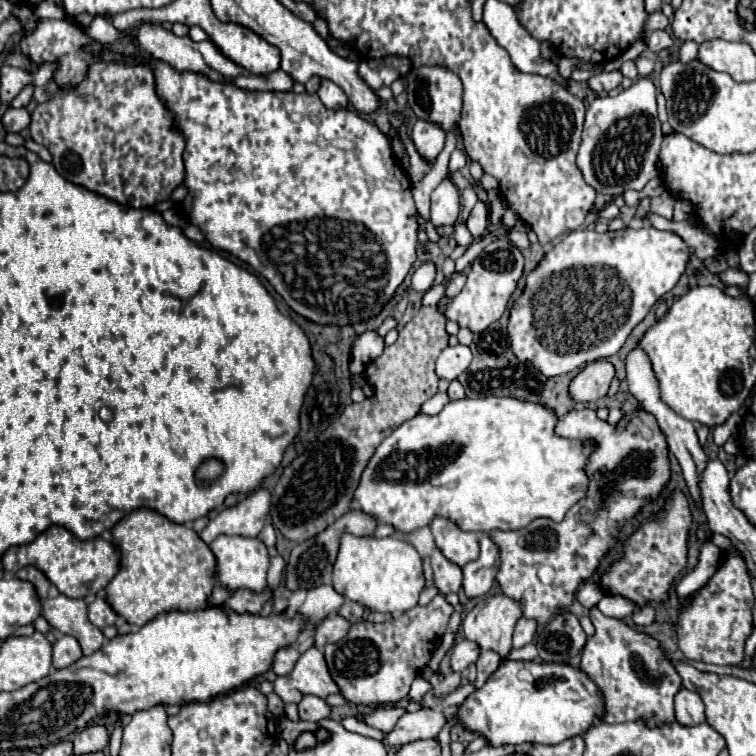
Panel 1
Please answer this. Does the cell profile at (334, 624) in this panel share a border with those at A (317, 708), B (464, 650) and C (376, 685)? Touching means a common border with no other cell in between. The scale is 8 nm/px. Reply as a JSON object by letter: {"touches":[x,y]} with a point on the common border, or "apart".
{"A":"apart","B":"apart","C":{"touches":[338,640]}}

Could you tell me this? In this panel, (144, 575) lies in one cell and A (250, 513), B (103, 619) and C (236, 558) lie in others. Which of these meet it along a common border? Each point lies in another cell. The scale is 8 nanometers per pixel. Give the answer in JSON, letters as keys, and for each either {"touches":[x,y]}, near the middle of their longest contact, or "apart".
{"A":{"touches":[202,540]},"B":{"touches":[110,605]},"C":{"touches":[215,562]}}

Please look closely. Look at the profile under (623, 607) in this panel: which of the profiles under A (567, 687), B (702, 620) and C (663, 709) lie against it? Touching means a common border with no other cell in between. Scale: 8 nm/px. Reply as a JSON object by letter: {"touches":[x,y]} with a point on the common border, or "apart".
{"A":"apart","B":"apart","C":{"touches":[607,615]}}

